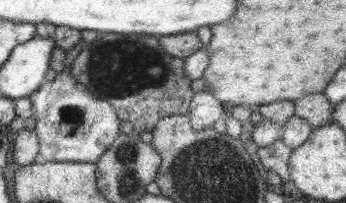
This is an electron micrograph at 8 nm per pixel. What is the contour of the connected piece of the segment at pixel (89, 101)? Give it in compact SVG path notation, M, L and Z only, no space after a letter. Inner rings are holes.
M64 66L52 81L44 80L28 100L31 116L36 121L39 161L95 164L120 134L120 121L114 108L105 100L92 96L85 86L72 78L70 66Z

